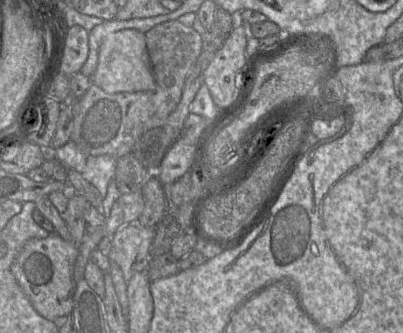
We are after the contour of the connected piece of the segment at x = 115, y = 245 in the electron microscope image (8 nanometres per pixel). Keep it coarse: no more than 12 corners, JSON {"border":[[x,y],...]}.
{"border":[[131,223],[110,237],[127,283],[147,270],[155,228]]}

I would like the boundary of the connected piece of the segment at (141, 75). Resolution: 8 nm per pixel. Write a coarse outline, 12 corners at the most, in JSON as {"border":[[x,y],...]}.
{"border":[[145,33],[99,48],[92,83],[108,94],[155,91]]}

